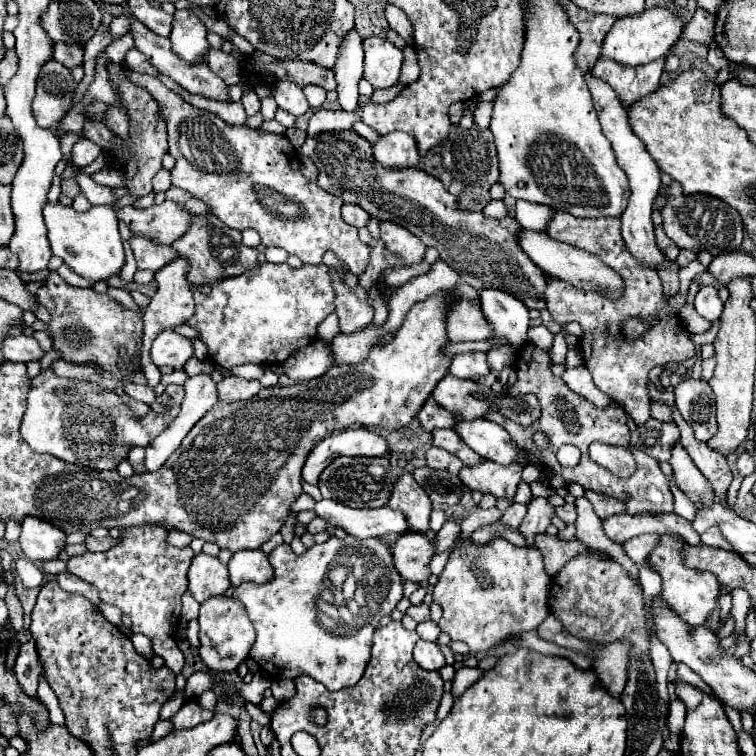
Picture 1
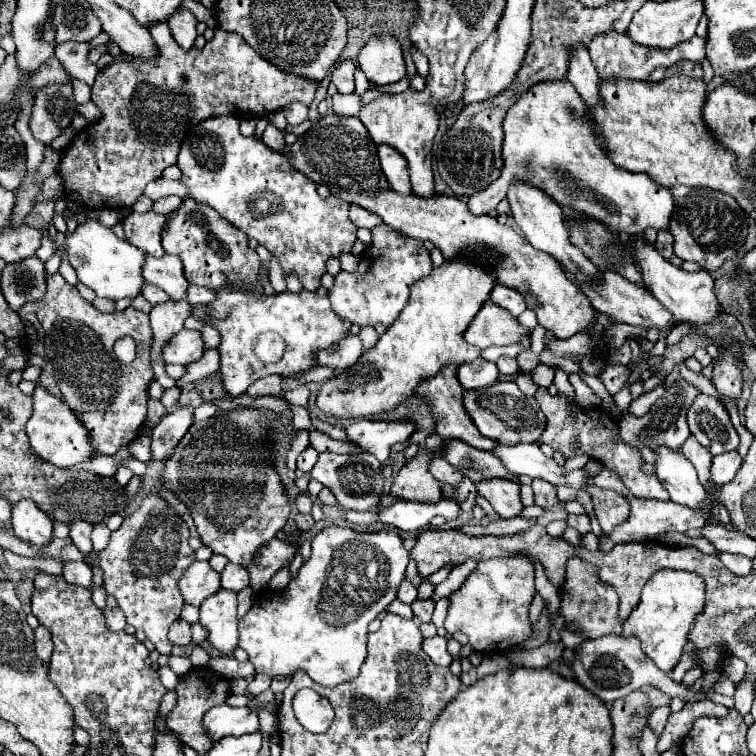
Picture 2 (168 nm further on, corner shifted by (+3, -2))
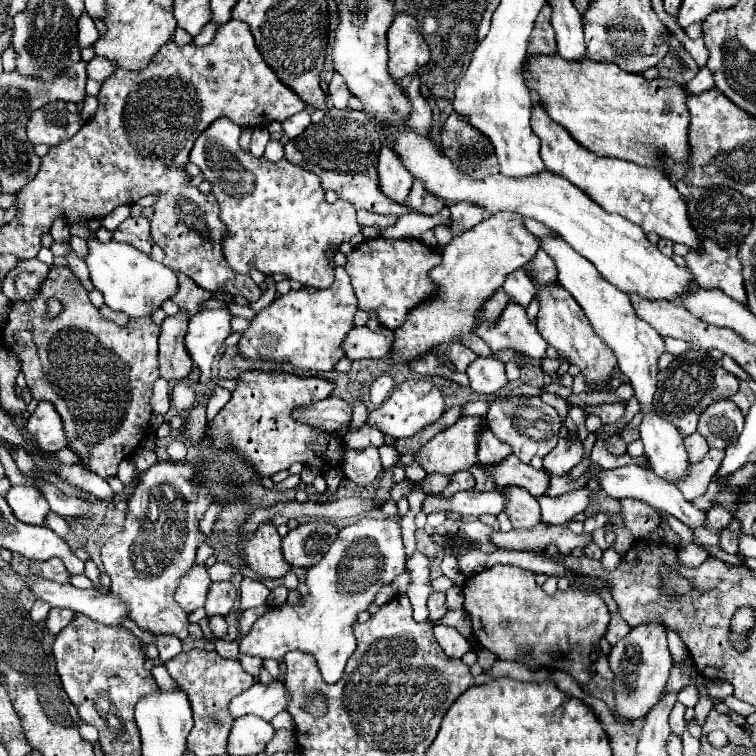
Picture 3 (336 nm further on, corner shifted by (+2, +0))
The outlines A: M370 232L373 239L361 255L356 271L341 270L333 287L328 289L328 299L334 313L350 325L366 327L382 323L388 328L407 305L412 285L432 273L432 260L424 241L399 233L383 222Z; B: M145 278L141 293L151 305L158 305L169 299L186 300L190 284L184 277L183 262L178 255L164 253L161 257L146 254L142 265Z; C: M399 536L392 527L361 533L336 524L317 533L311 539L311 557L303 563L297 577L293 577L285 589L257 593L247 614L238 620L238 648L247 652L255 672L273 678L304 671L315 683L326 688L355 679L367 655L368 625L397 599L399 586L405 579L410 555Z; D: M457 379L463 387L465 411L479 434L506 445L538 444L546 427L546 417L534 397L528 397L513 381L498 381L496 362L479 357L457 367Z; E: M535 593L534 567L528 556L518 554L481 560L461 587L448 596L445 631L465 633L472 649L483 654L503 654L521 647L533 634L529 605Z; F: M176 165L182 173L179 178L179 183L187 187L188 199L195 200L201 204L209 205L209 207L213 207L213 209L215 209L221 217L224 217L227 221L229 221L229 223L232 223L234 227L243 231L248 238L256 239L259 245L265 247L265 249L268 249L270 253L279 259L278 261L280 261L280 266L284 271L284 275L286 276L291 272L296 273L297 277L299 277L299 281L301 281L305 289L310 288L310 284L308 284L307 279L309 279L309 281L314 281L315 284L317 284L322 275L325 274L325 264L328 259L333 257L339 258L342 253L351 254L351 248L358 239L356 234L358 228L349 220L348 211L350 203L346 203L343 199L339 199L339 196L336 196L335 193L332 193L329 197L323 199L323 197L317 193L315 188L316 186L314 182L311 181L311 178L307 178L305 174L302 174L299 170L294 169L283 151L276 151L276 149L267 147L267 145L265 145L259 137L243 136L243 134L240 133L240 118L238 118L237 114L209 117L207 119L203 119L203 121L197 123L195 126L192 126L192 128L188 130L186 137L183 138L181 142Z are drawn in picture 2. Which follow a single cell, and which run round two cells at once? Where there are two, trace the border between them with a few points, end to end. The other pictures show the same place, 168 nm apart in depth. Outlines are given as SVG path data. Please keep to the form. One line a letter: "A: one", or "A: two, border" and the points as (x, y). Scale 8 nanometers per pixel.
A: one
B: two, border (145, 282), (148, 281), (158, 286), (170, 298)
C: one
D: two, border (497, 381), (480, 389), (467, 388), (464, 390)
E: one
F: one

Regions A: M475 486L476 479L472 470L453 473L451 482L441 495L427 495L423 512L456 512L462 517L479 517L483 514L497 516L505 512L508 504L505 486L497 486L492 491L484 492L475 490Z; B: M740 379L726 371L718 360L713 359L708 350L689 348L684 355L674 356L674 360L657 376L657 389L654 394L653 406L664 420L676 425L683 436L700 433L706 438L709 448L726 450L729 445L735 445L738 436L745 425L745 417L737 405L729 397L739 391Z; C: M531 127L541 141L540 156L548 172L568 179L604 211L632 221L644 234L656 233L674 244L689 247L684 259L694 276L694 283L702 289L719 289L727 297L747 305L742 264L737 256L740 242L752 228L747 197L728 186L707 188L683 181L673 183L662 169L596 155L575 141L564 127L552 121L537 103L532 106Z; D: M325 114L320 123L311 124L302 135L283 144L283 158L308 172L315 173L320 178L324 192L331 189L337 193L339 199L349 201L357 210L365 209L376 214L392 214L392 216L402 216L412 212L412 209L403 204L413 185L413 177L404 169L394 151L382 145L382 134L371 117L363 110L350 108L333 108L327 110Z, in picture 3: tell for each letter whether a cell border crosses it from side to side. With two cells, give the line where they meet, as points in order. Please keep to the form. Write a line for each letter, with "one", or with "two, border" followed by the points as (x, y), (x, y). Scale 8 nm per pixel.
A: two, border (474, 489), (458, 491), (448, 498), (441, 493)
B: two, border (728, 399), (724, 398), (712, 402), (699, 415), (696, 425), (697, 431)
C: two, border (674, 183), (686, 203), (691, 226), (700, 239), (701, 248), (698, 251), (690, 250)
D: two, border (382, 145), (379, 148), (376, 162), (379, 189), (389, 198), (402, 204)

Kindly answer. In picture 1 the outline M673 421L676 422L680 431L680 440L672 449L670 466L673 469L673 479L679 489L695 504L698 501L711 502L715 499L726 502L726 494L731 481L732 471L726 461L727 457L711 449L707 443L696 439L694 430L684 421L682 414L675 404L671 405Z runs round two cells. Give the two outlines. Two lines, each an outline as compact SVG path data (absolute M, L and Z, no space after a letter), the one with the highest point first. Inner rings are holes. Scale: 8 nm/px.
M675 404L671 405L673 421L676 422L680 431L679 443L686 449L694 465L698 467L699 473L710 483L714 490L715 498L726 502L726 494L731 481L732 471L726 461L727 457L711 449L707 443L696 439L694 430L684 421L682 414Z
M677 442L672 449L672 456L669 462L673 469L673 479L679 489L695 504L698 501L714 501L715 494L710 483L699 473L698 467L694 465L692 458L686 449Z

